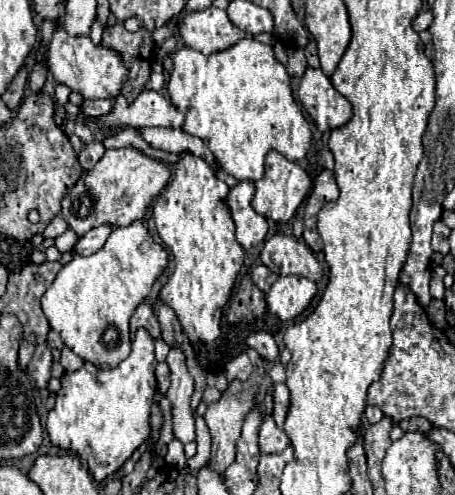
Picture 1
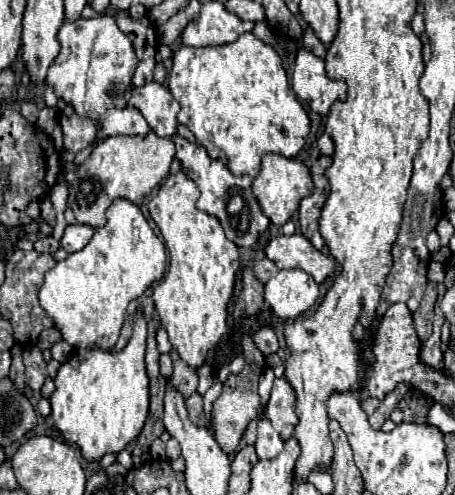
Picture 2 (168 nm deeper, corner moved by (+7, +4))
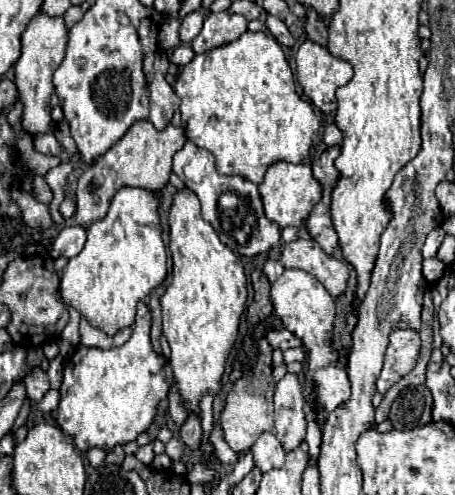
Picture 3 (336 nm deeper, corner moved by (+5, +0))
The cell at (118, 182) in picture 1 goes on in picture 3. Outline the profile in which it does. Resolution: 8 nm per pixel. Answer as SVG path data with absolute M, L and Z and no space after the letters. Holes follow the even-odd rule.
M148 120L136 122L106 154L102 154L78 178L78 188L76 188L78 210L74 216L76 224L88 228L90 224L102 220L118 188L130 186L130 188L144 188L154 194L160 192L168 184L168 176L172 174L172 158L184 146L184 142L186 142L186 136L182 128L174 128L170 124L168 128L158 132Z

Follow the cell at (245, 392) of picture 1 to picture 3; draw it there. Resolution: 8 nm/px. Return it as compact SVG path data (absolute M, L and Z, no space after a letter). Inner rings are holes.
M260 342L260 356L256 364L252 366L250 374L244 374L240 380L234 382L232 390L226 396L224 410L220 414L220 424L224 430L224 438L228 446L242 454L252 448L256 438L264 432L274 432L274 406L272 406L272 394L274 394L274 382L272 382L272 348L264 342Z

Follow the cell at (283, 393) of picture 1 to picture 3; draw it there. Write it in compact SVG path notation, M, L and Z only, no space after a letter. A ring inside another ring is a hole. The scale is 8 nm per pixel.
M286 374L274 392L274 422L276 438L284 450L294 450L306 436L304 394L296 374Z

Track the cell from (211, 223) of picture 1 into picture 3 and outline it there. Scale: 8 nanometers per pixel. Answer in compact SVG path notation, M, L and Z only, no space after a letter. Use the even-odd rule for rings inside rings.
M190 188L176 190L172 196L172 206L168 210L168 226L170 226L170 254L172 254L172 282L160 298L162 306L162 324L164 336L170 344L170 368L174 372L174 382L180 394L186 398L188 408L198 412L198 398L206 392L216 394L220 388L220 378L224 372L226 356L236 340L240 316L246 304L246 276L240 258L220 242L214 228L202 220L200 216L200 200Z

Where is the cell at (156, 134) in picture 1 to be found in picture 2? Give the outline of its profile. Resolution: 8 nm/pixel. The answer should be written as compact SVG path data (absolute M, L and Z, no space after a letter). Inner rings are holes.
M102 12L96 18L66 22L58 34L58 40L62 50L48 68L46 84L52 86L56 96L70 104L78 116L96 120L98 140L118 134L148 134L150 126L144 116L134 106L128 106L138 58L130 38L116 26L114 12Z

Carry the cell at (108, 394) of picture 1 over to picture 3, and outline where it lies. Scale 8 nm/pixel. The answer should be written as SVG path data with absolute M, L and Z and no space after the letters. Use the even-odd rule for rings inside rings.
M138 302L134 332L124 346L112 350L76 348L64 368L56 422L80 452L88 452L90 448L110 452L116 444L124 446L150 428L156 406L166 398L170 386L170 364L150 346L150 310L144 302Z

